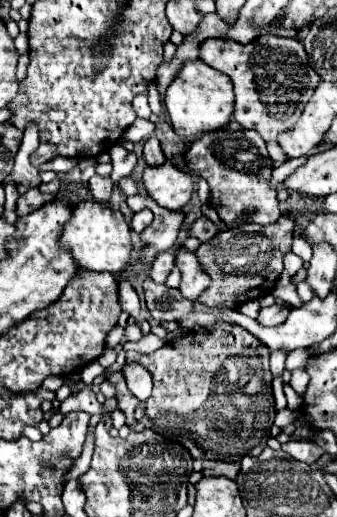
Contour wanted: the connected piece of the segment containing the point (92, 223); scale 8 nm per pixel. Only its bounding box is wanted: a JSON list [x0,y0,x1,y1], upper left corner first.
[60,199,132,275]

